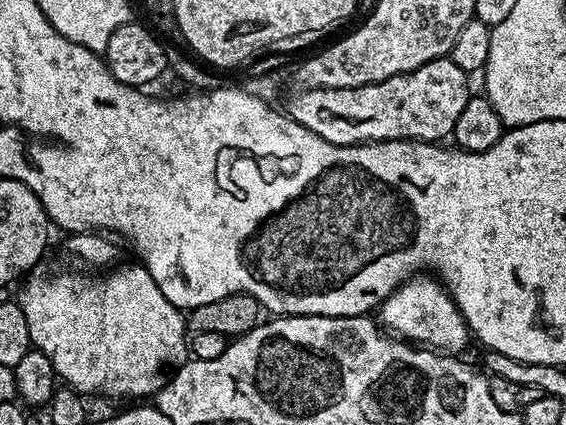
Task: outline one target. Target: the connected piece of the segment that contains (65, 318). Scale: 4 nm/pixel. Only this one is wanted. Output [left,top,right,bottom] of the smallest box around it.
[17,264,189,400]

